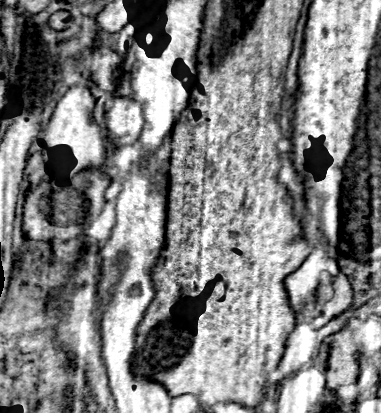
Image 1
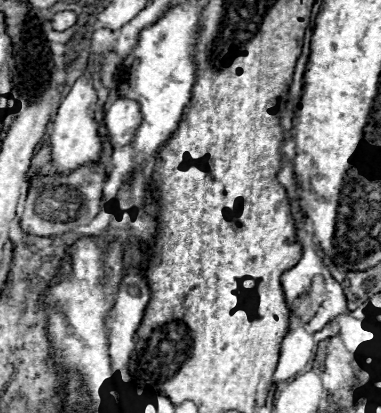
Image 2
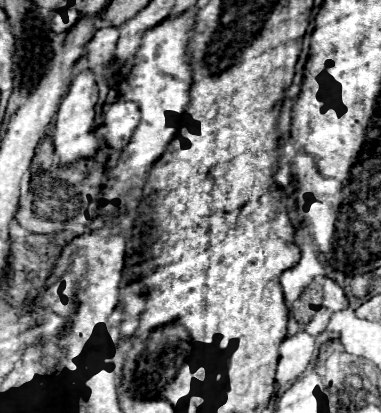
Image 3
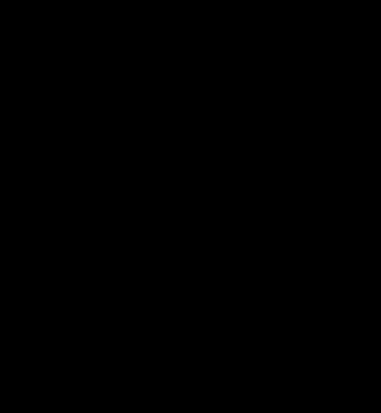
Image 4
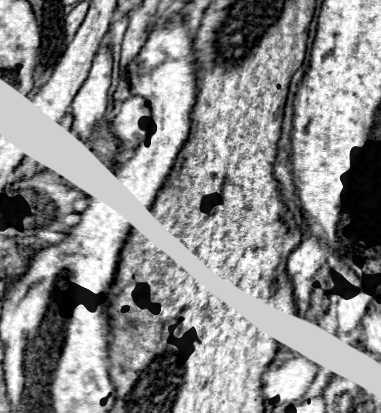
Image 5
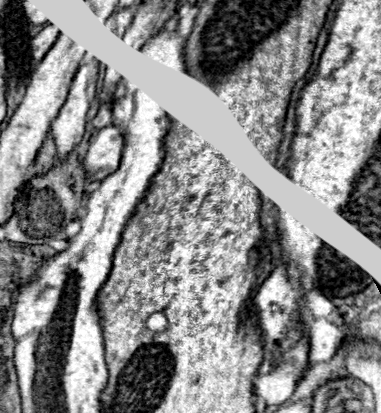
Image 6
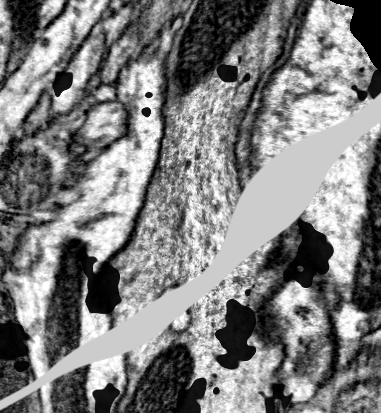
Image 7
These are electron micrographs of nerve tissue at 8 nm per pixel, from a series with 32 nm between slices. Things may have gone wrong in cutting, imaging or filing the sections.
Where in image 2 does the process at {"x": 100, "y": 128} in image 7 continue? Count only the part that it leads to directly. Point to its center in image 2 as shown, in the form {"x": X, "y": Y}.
{"x": 123, "y": 120}

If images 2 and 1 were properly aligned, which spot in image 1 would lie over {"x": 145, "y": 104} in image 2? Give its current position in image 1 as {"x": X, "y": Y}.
{"x": 145, "y": 107}

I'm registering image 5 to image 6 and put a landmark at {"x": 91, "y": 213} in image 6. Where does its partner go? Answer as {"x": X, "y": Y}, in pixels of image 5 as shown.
{"x": 94, "y": 206}

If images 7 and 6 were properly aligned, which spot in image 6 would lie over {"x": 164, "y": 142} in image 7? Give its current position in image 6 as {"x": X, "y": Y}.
{"x": 158, "y": 179}

